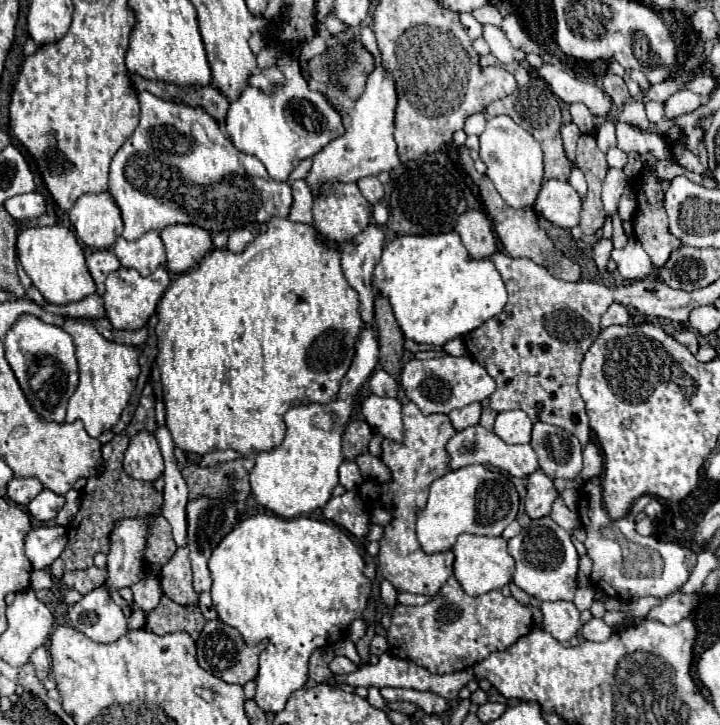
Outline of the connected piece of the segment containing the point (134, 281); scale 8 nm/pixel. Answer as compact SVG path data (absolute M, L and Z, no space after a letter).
M158 266L158 270L152 272L150 276L140 276L138 270L130 270L130 268L114 270L106 278L106 294L102 296L110 324L120 330L142 328L148 322L148 318L154 314L158 300L162 298L168 286L170 286L170 272L164 266Z

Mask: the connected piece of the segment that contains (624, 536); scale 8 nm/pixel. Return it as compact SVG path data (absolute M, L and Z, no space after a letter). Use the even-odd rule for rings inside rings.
M590 478L588 482L584 482L584 486L580 488L580 522L582 522L582 528L586 530L588 538L584 542L586 550L588 550L588 556L592 560L592 586L596 590L602 590L606 596L610 598L616 598L620 602L632 602L632 600L638 600L642 596L656 596L656 598L662 598L662 596L668 596L670 592L676 592L680 590L690 572L694 570L696 566L696 552L692 548L686 548L682 544L676 544L676 542L660 542L658 538L654 536L640 536L634 526L636 526L636 514L644 510L644 506L650 502L650 496L642 496L634 502L634 506L630 508L628 516L620 518L620 520L612 520L604 508L604 502L602 502L602 488L600 488L600 480L598 478Z

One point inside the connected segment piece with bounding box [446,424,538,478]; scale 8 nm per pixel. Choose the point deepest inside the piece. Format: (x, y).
(476, 445)

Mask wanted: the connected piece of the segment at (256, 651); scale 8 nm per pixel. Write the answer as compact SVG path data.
M212 620L212 622L206 622L206 626L196 642L198 664L202 664L202 668L206 668L208 672L214 672L216 676L220 676L222 680L226 680L230 684L246 684L248 680L256 678L258 656L266 648L266 644L268 642L264 640L258 646L248 646L236 628L224 624L222 620Z

